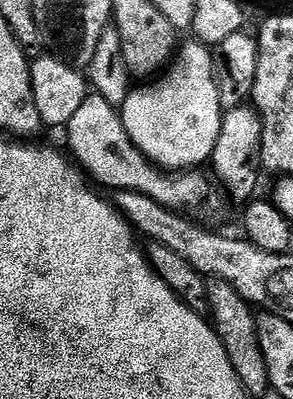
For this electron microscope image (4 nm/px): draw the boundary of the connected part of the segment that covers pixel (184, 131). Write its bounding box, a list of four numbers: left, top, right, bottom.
[120,39,224,171]

